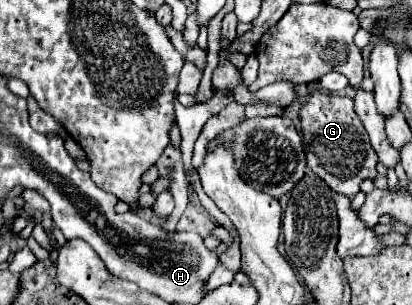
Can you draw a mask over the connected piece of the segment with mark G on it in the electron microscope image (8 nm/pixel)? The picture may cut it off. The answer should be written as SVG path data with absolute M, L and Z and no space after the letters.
M315 91L307 97L305 105L299 111L303 127L303 145L307 155L309 169L321 177L335 193L353 197L359 193L363 179L377 177L377 157L363 123L353 111L353 99L341 95L325 95Z

